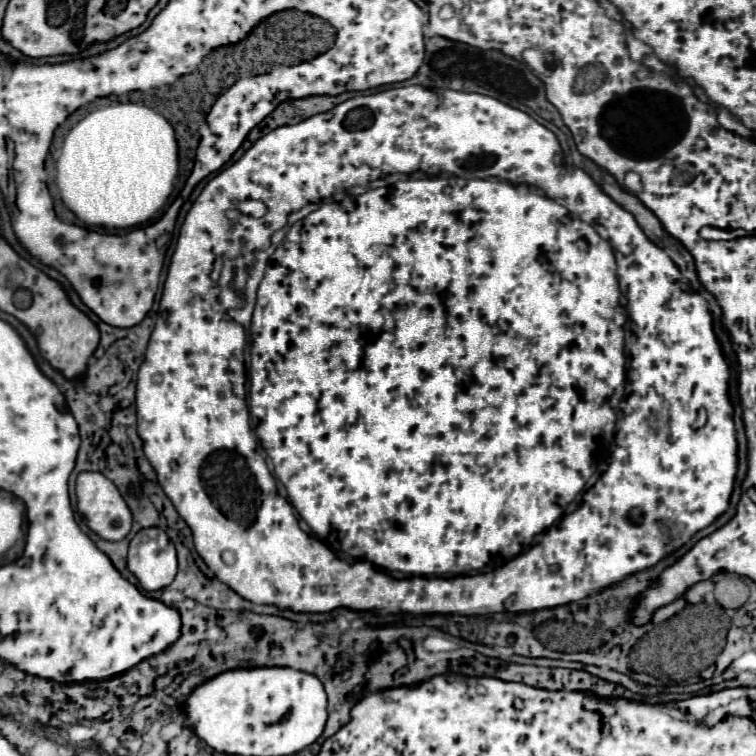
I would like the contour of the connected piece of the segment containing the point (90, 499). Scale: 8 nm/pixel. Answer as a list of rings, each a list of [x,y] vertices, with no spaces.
[[[81,472],[77,476],[77,508],[85,516],[87,526],[103,540],[123,540],[131,530],[131,514],[125,500],[117,494],[117,486],[99,472]]]

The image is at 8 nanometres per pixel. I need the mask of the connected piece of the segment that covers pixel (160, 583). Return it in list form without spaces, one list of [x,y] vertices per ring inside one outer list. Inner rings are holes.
[[[145,528],[129,544],[127,568],[147,592],[167,588],[177,574],[175,546],[161,528]]]

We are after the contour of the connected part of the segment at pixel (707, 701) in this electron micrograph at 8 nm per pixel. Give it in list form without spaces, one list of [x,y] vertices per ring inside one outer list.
[[[723,690],[723,692],[717,692],[717,694],[709,694],[709,696],[689,698],[681,706],[677,706],[677,710],[687,712],[693,718],[703,718],[703,716],[707,716],[709,710],[715,710],[723,704],[729,704],[731,700],[737,700],[737,690]]]

